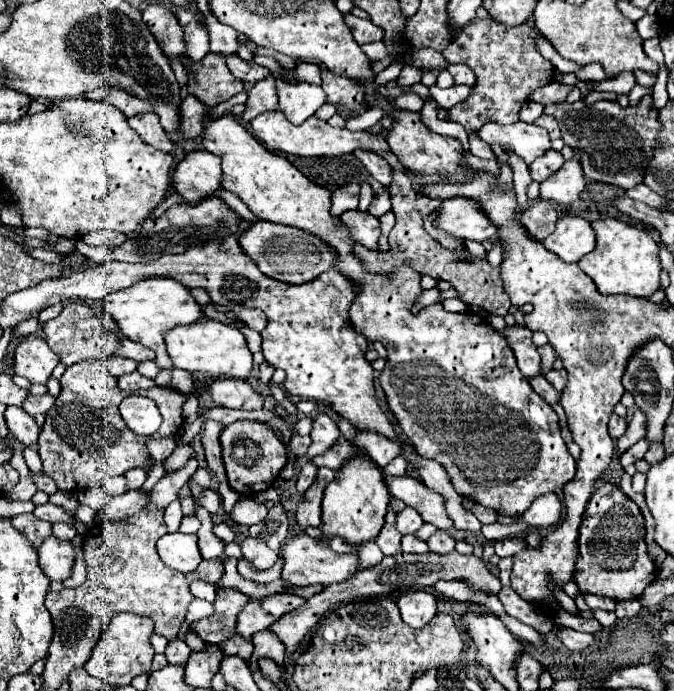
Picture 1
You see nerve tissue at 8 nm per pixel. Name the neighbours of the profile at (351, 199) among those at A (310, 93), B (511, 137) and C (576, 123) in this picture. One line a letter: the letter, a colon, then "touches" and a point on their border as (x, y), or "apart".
A: apart
B: apart
C: apart

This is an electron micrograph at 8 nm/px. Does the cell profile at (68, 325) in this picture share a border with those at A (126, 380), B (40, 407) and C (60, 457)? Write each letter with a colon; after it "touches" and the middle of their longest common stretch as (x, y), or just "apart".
A: apart
B: apart
C: touches (85, 360)

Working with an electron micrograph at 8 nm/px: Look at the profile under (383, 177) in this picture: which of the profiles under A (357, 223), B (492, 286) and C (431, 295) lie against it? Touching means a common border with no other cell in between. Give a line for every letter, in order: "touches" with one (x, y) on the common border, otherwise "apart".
A: apart
B: touches (394, 177)
C: apart

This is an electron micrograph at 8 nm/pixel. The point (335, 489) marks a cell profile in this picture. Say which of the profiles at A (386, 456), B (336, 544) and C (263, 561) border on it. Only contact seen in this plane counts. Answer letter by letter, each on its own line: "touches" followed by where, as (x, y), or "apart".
A: touches (371, 458)
B: touches (344, 539)
C: apart

